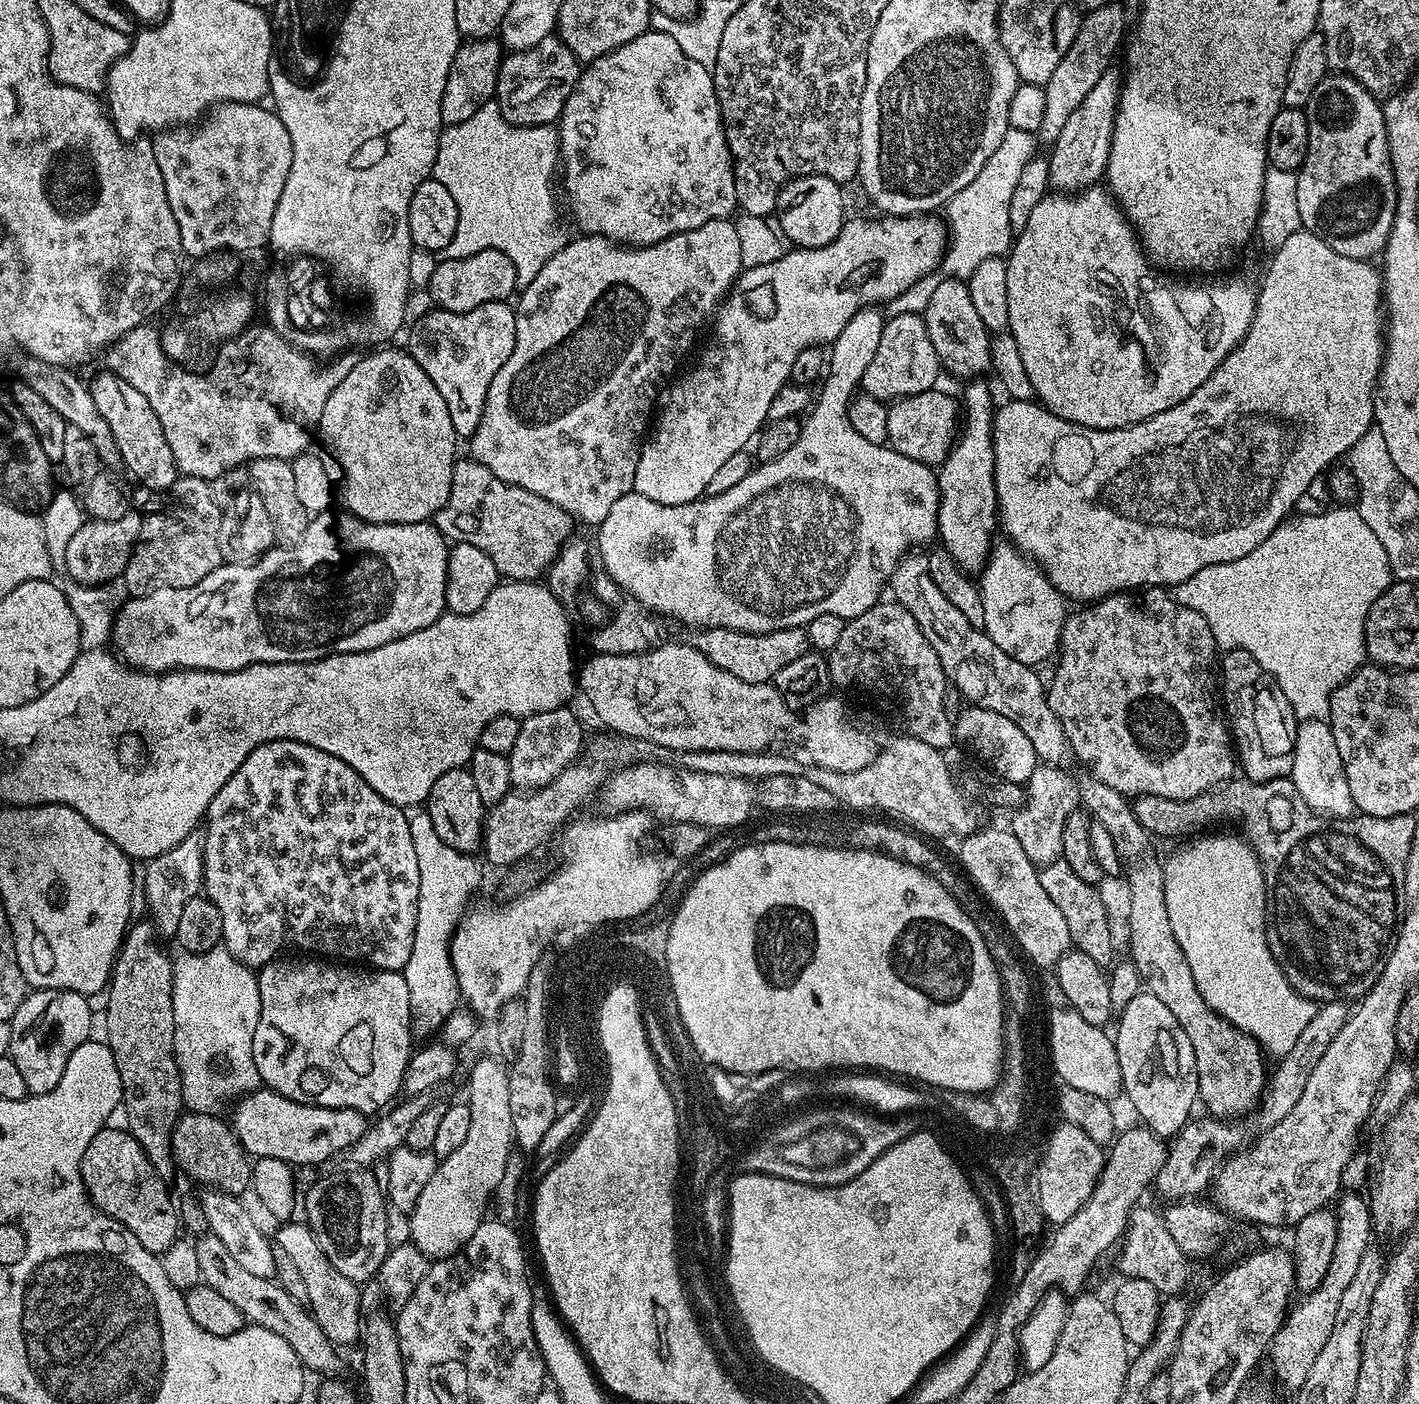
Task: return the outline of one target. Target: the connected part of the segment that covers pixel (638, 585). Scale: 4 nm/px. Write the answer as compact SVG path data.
M825 388L819 389L818 395L814 400L814 407L807 413L806 419L803 421L800 437L798 442L794 442L794 446L790 446L790 450L786 450L786 454L782 454L776 460L770 461L769 464L760 464L753 467L751 472L746 474L746 478L742 478L742 482L738 482L738 486L730 486L730 490L726 490L717 496L705 495L699 500L693 500L691 504L659 504L645 496L639 496L634 490L629 492L627 496L618 498L618 502L614 502L614 506L610 506L610 514L606 514L606 518L598 526L600 532L600 560L604 563L607 579L613 580L619 586L621 592L627 594L637 604L643 606L649 613L661 612L664 616L669 616L672 620L681 620L684 624L693 624L693 629L707 630L709 628L732 628L736 632L773 632L774 630L782 630L783 628L804 628L812 619L820 614L834 614L841 617L845 622L854 619L858 614L862 614L866 610L870 610L880 599L880 591L885 591L886 585L889 583L889 576L895 570L896 564L900 558L909 551L911 544L924 544L928 539L937 535L936 515L940 509L940 486L938 476L929 465L906 458L902 453L896 452L891 446L881 446L874 442L866 442L866 438L862 438L862 434L858 434L858 430L854 430L854 426L850 426L848 421L848 402L846 398L836 398L836 394L828 394Z

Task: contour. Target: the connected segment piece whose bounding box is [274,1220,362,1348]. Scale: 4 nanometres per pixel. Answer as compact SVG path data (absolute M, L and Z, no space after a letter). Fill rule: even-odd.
M295 1220L283 1223L274 1236L277 1247L282 1248L289 1263L298 1270L302 1282L306 1287L306 1304L316 1321L322 1326L323 1332L330 1338L333 1344L342 1347L359 1339L362 1332L362 1320L360 1324L360 1312L362 1313L362 1292L359 1285L342 1275L334 1266L326 1254L323 1254L316 1236L311 1228L303 1221Z

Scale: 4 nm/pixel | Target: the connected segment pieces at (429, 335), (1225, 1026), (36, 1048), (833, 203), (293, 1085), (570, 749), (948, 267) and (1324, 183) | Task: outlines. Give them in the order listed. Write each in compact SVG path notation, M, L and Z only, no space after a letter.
M495 300L469 312L432 310L420 320L406 345L407 351L426 370L426 378L438 386L438 394L450 410L450 422L457 437L470 438L476 432L484 413L486 394L494 374L502 370L506 358L514 350L516 341L516 313L513 305Z
M1103 784L1101 788L1096 788L1096 792L1086 792L1081 789L1078 798L1085 805L1082 805L1085 811L1098 824L1106 826L1106 830L1110 832L1110 836L1114 840L1115 850L1117 850L1121 865L1124 867L1124 878L1130 888L1130 918L1128 919L1126 935L1126 943L1128 942L1129 946L1132 947L1130 960L1140 973L1147 991L1151 995L1158 997L1166 1006L1166 1010L1170 1010L1170 1014L1174 1014L1174 1018L1178 1018L1178 1026L1182 1026L1186 1038L1190 1038L1190 1046L1194 1046L1196 1076L1200 1080L1199 1103L1201 1105L1204 1103L1209 1108L1207 1111L1213 1117L1236 1118L1234 1116L1238 1115L1239 1112L1247 1110L1248 1096L1254 1095L1255 1092L1260 1094L1265 1091L1266 1074L1264 1076L1264 1064L1256 1057L1256 1051L1261 1051L1262 1045L1253 1036L1249 1036L1248 1033L1235 1028L1226 1017L1221 1016L1219 1012L1215 1012L1202 998L1202 994L1194 982L1195 973L1190 970L1190 966L1184 957L1185 949L1181 948L1179 940L1174 938L1174 930L1170 926L1170 914L1166 910L1166 898L1164 897L1163 865L1160 862L1152 862L1152 852L1150 850L1152 837L1138 822L1137 816L1133 814L1131 803L1127 800L1127 797L1121 795L1110 785Z
M41 988L29 991L28 997L18 1006L18 1014L10 1021L12 1033L8 1051L14 1063L18 1065L18 1071L26 1081L26 1090L34 1096L41 1096L58 1082L62 1082L62 1074L66 1074L66 1062L70 1062L70 1054L78 1050L93 1035L92 1032L92 1008L88 1005L89 997L83 992L68 992L64 988Z
M797 176L779 189L776 212L780 216L779 231L785 241L796 248L821 248L834 242L844 225L844 196L841 185L825 176Z
M304 958L304 961L302 961L302 962L301 962L301 964L276 964L276 963L280 963L280 962L269 962L269 963L267 963L267 964L265 964L265 965L263 965L263 967L261 967L261 968L260 968L260 969L259 969L259 972L258 972L258 983L259 983L259 986L260 986L260 1017L259 1017L259 1018L258 1018L258 1026L257 1026L257 1027L256 1027L256 1029L255 1029L255 1030L254 1030L254 1066L255 1066L255 1067L256 1067L256 1069L257 1069L257 1070L258 1070L258 1074L259 1074L259 1075L260 1075L260 1078L261 1078L261 1081L262 1081L262 1084L263 1084L263 1087L264 1087L264 1088L265 1088L265 1089L268 1089L268 1090L271 1090L271 1091L274 1091L274 1092L276 1092L276 1093L278 1093L278 1095L279 1095L279 1096L285 1096L285 1097L286 1097L286 1098L287 1098L287 1099L288 1099L288 1100L293 1100L293 1101L294 1101L294 1102L298 1102L298 1103L299 1103L299 1104L310 1104L310 1105L313 1105L313 1106L315 1106L315 1107L318 1107L318 1108L353 1108L353 1109L355 1109L355 1111L356 1111L356 1112L362 1112L362 1113L365 1113L365 1114L372 1114L372 1113L375 1113L375 1112L376 1112L376 1111L377 1111L377 1110L380 1110L380 1109L383 1109L383 1108L384 1108L384 1107L385 1107L385 1106L388 1106L388 1105L384 1105L384 1106L383 1106L383 1104L388 1104L388 1103L390 1103L390 1102L391 1102L391 1100L392 1100L392 1099L394 1099L394 1098L395 1098L395 1096L396 1096L396 1091L398 1091L398 1092L400 1092L400 1091L401 1091L401 1088L402 1088L402 1085L403 1085L403 1082L404 1082L404 1072L405 1072L405 1070L407 1070L407 1064L408 1064L408 1060L409 1060L409 1059L411 1059L411 1057L412 1057L412 1055L413 1055L413 1053L414 1053L414 1045L413 1045L413 1046L412 1046L412 1040L413 1040L413 1041L414 1041L414 1033L413 1033L413 1030L412 1030L412 1021L413 1021L413 1019L414 1019L414 1017L413 1017L413 1014L412 1014L412 1007L411 1007L411 1006L410 1006L410 990L409 990L409 989L408 989L408 987L407 987L407 986L406 986L406 982L405 982L405 981L404 981L404 978L403 978L403 975L401 975L401 973L400 973L400 972L386 972L386 971L383 971L383 970L360 970L360 971L364 971L364 972L355 972L355 970L354 970L354 969L352 969L352 968L355 968L355 967L352 967L352 966L340 966L340 967L344 967L344 968L335 968L335 966L334 966L334 965L332 965L332 964L335 964L335 963L332 963L332 962L321 962L321 961L320 961L320 960L319 960L319 959L316 959L316 958Z
M563 706L545 712L532 712L521 719L514 750L507 755L510 778L517 789L531 790L546 786L579 757L576 755L580 752L580 720L570 709Z
M1009 128L1008 133L1002 138L1002 146L998 146L998 150L994 150L994 154L990 154L986 166L982 166L982 174L978 174L978 178L974 178L974 182L970 182L970 186L966 186L958 194L954 194L954 198L948 201L946 220L950 225L950 243L940 265L933 272L927 272L916 283L916 287L911 288L903 297L903 307L907 311L923 314L926 306L930 306L930 297L934 294L934 290L938 290L938 282L953 278L967 278L984 260L1003 257L1011 249L1014 243L1014 233L1010 222L1010 198L1014 198L1014 186L1018 186L1018 174L1022 174L1022 166L1026 166L1026 162L1032 159L1035 151L1033 148L1037 147L1037 144L1033 133Z
M1329 74L1314 86L1306 111L1310 146L1297 178L1298 211L1303 227L1325 240L1338 254L1355 260L1368 260L1375 252L1383 253L1396 217L1396 175L1392 169L1388 122L1381 101L1367 92L1353 76Z

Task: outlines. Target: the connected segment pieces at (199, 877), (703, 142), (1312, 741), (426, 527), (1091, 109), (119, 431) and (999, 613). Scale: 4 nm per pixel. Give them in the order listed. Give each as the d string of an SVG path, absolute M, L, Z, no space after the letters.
M199 835L188 836L178 846L147 861L144 872L144 900L148 903L151 923L161 937L175 937L178 918L186 902L201 895L204 883L204 849Z
M655 30L643 32L638 38L626 42L626 46L618 46L613 52L591 61L581 71L570 98L566 98L564 112L561 113L558 121L558 160L562 165L562 172L564 168L564 192L572 196L572 216L580 220L579 231L611 238L621 246L648 248L666 238L677 236L679 232L701 228L711 220L729 219L738 208L734 190L736 176L732 172L732 155L724 137L724 128L720 125L720 107L712 74L707 73L698 62L687 57L668 33Z
M1304 720L1301 725L1294 732L1294 766L1290 782L1296 787L1301 800L1315 812L1328 818L1351 817L1354 812L1352 795L1331 727L1323 720Z
M327 510L325 512L313 515L311 519L309 519L308 530L304 535L303 540L301 540L299 544L273 547L272 551L268 552L264 556L261 556L259 560L254 560L251 562L221 563L219 568L214 569L210 574L206 574L206 578L202 578L202 582L198 582L189 588L167 588L166 590L154 590L154 594L150 594L149 596L125 599L124 603L120 605L120 611L117 615L116 623L112 625L111 639L113 641L116 640L117 649L115 648L115 651L119 653L119 655L123 657L123 659L127 661L129 665L142 666L143 671L154 672L157 674L163 674L169 670L187 670L189 668L198 668L201 667L202 662L208 662L204 660L236 660L232 662L311 662L313 660L323 660L325 656L338 656L346 652L369 652L378 646L386 646L390 642L401 640L401 638L404 636L409 636L411 632L422 630L426 626L433 624L435 620L439 620L446 608L444 603L444 579L446 579L448 576L448 553L450 548L446 543L445 537L441 536L440 533L436 531L435 527L428 522L423 524L365 524L357 520L356 517L351 514L335 516L333 512L334 511L332 510Z
M1109 70L1098 78L1098 86L1086 94L1082 106L1074 110L1074 115L1062 126L1062 134L1058 134L1055 144L1051 145L1052 156L1047 157L1047 183L1052 184L1057 193L1076 194L1085 188L1093 187L1096 180L1105 175L1108 166L1108 155L1112 145L1112 131L1116 125L1116 109L1118 107L1118 93L1122 87L1122 80Z
M101 370L90 381L91 394L98 413L110 426L120 451L123 465L132 471L132 476L140 484L160 492L171 489L178 479L174 454L170 454L170 445L166 443L166 434L162 434L162 422L158 422L158 414L154 414L154 406L146 402L146 394L142 390L134 390L122 378L113 372Z
M997 543L978 580L986 610L983 631L1010 657L1026 665L1045 663L1060 647L1066 597L1049 582L1035 563L1029 562L1011 543Z

